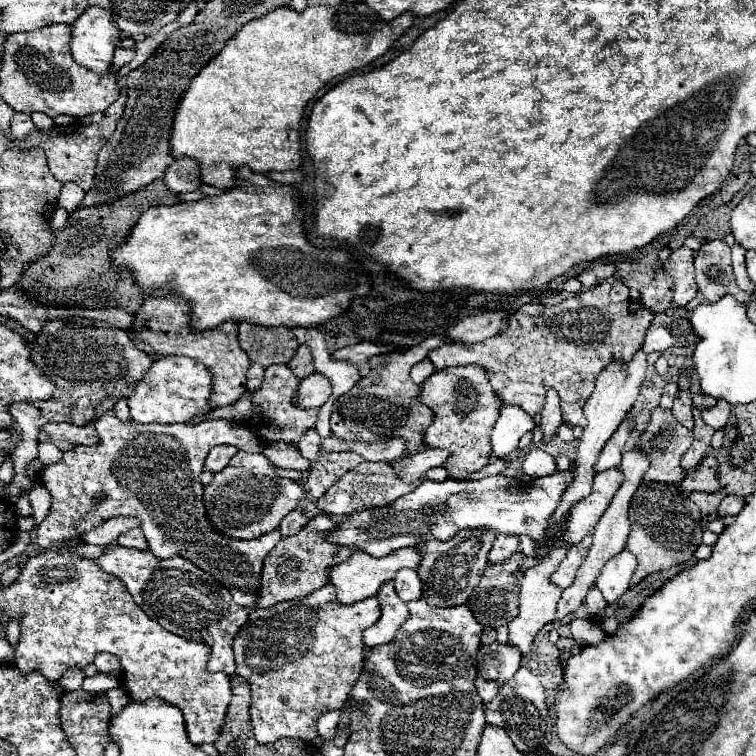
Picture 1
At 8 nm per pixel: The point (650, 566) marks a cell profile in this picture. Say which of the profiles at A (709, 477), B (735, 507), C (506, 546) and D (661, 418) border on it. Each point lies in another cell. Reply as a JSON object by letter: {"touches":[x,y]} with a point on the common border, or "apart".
{"A":{"touches":[698,491]},"B":{"touches":[718,505]},"C":"apart","D":{"touches":[659,482]}}

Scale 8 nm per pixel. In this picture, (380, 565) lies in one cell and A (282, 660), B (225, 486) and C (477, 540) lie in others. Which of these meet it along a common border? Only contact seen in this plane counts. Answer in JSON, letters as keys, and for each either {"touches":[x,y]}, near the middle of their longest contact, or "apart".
{"A":{"touches":[350,602]},"B":"apart","C":{"touches":[421,557]}}

